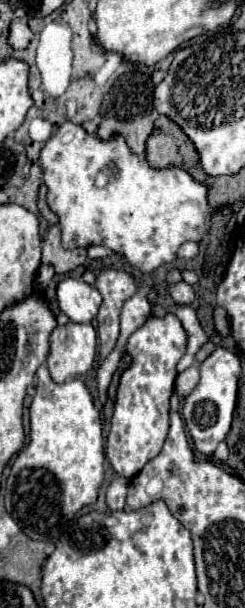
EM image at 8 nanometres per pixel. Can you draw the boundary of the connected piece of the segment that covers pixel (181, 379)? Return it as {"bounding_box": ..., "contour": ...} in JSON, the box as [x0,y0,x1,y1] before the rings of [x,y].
{"bounding_box":[177,364,199,398],"contour":[[[193,364],[193,366],[189,366],[185,372],[181,372],[177,376],[177,392],[179,392],[179,396],[185,398],[197,386],[197,382],[199,382],[199,366]]]}

